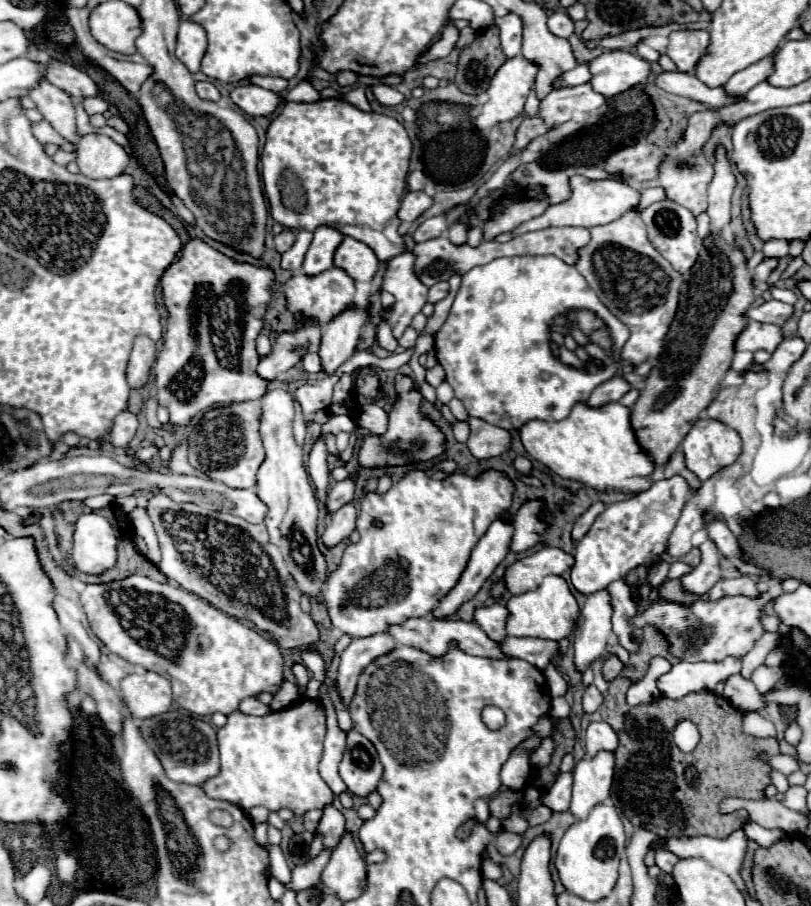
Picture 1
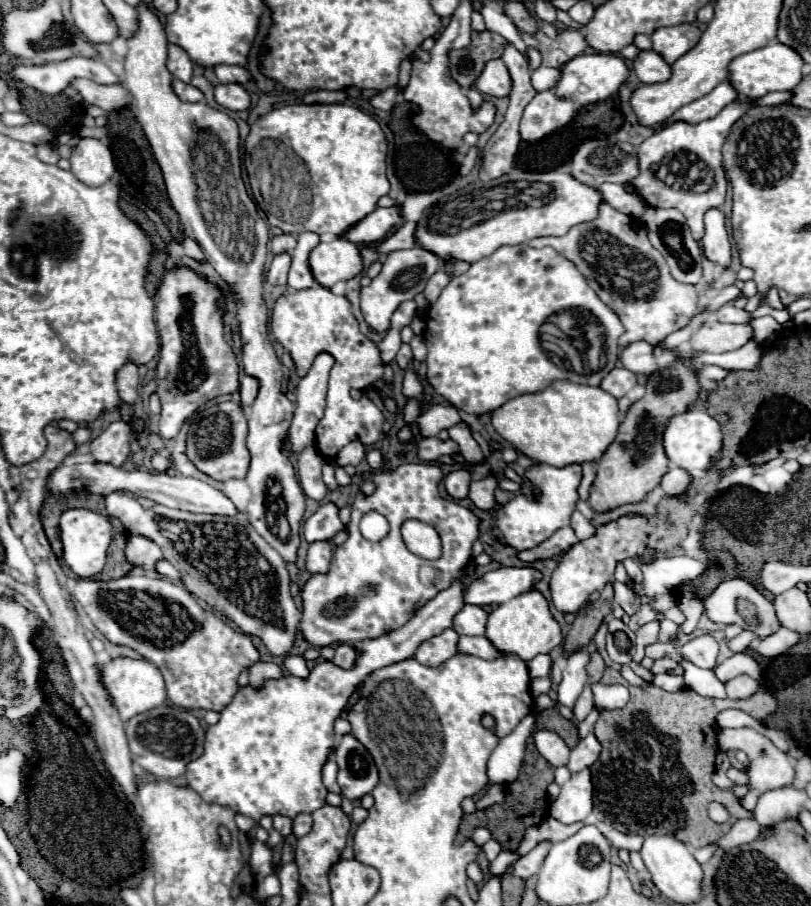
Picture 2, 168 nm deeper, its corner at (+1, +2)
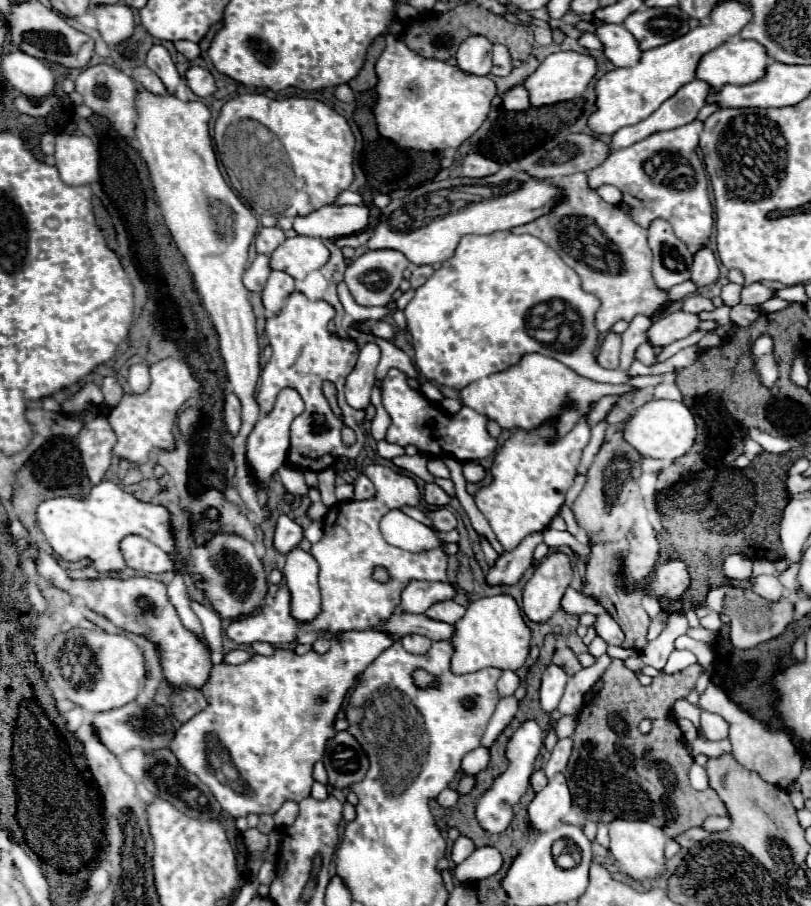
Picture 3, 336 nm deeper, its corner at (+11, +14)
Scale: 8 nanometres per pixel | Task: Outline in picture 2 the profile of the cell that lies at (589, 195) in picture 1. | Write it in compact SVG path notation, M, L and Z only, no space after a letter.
M564 165L550 171L535 171L535 173L523 171L523 169L511 169L503 177L469 185L451 201L429 205L425 209L421 221L417 223L415 237L419 237L421 247L431 249L441 259L455 257L459 261L475 263L475 261L491 255L495 249L499 249L503 245L519 245L519 243L527 243L535 237L547 237L547 235L563 235L573 225L595 221L599 215L601 203L605 203L605 199L599 193L599 189L575 179Z

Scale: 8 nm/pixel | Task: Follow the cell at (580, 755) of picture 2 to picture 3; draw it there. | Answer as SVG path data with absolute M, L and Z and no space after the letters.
M559 739L559 741L557 741L555 749L551 751L549 761L543 765L543 771L545 771L545 777L547 777L547 779L555 777L557 773L561 773L561 771L567 767L571 749L573 749L573 741L571 741L571 739Z

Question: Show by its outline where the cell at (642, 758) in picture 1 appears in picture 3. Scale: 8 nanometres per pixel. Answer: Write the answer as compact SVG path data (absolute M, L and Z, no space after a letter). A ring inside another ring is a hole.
M611 661L607 667L603 681L605 687L601 693L597 693L589 703L585 703L577 715L577 729L575 729L575 743L573 743L573 753L569 759L569 765L565 769L567 785L571 795L575 795L573 807L583 813L587 821L595 823L609 823L615 819L641 819L649 821L651 825L657 825L665 831L665 835L681 835L683 831L697 827L703 823L703 819L711 815L725 815L725 805L717 801L717 793L711 789L695 793L689 787L689 777L687 771L693 763L693 759L685 751L683 735L681 729L673 719L669 719L671 707L677 699L683 699L689 695L689 691L697 683L697 675L701 673L701 665L691 665L679 673L673 675L657 675L653 677L653 683L647 687L641 687L635 673L629 671L623 661ZM645 717L653 719L653 729L649 735L641 735L639 731L639 721Z

